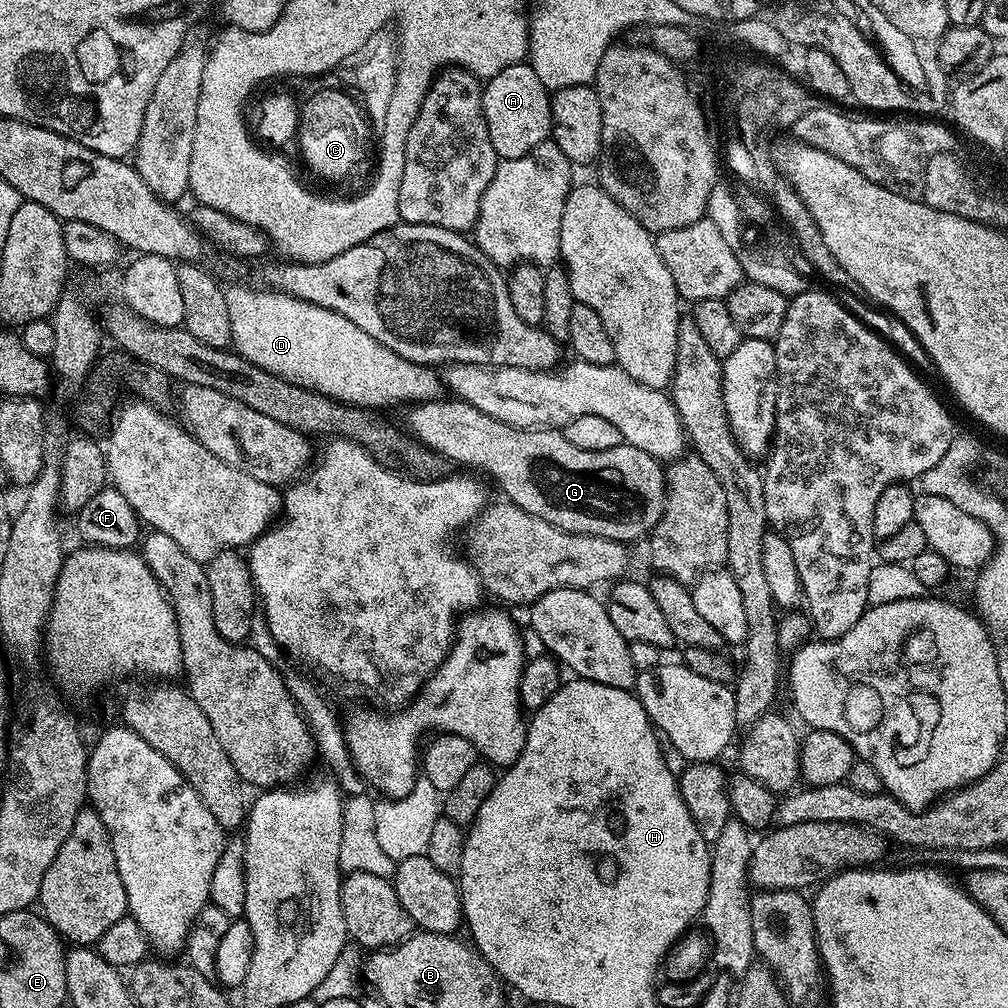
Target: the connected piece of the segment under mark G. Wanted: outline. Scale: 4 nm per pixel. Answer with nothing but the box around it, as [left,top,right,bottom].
[407,398,668,542]

